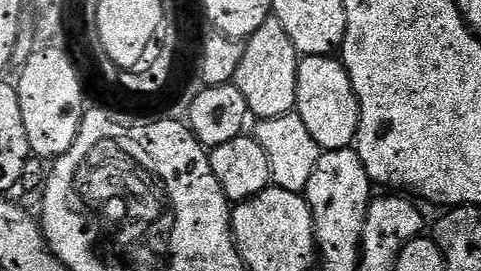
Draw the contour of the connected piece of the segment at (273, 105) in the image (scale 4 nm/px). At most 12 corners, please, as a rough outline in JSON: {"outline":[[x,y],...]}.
{"outline":[[275,16],[245,38],[233,85],[258,119],[295,112],[300,54]]}

